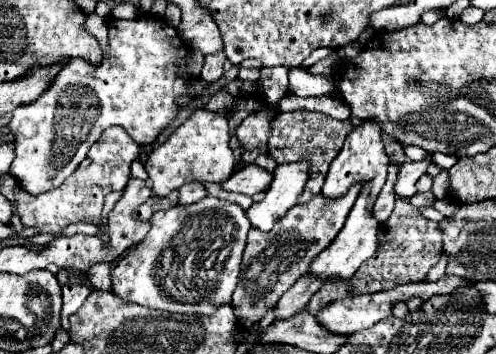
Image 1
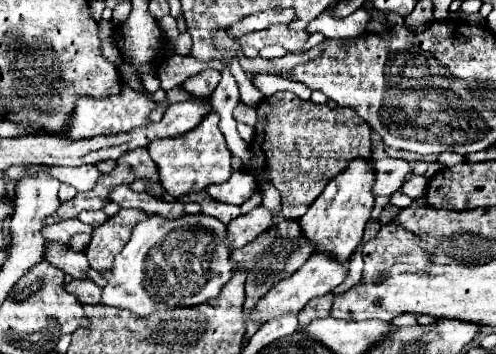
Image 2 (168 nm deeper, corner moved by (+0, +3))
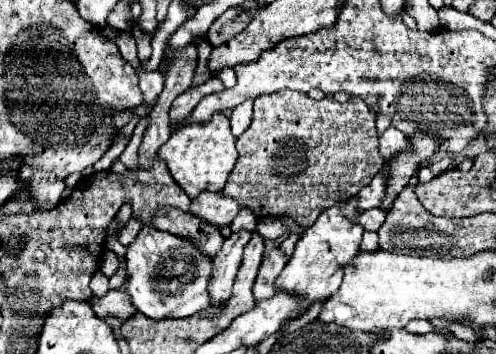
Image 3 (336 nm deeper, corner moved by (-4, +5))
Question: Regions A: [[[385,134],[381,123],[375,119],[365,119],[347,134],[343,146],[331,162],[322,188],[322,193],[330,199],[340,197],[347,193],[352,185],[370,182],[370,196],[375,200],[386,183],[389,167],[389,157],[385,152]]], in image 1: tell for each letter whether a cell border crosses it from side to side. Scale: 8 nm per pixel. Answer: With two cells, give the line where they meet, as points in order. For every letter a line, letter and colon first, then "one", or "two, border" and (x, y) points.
A: one

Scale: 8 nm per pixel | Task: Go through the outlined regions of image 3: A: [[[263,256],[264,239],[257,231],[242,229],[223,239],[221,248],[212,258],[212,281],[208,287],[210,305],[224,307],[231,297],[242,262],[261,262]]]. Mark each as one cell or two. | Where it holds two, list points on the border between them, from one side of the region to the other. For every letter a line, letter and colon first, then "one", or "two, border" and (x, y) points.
A: two, border (252, 231), (252, 235), (243, 246), (242, 261)

